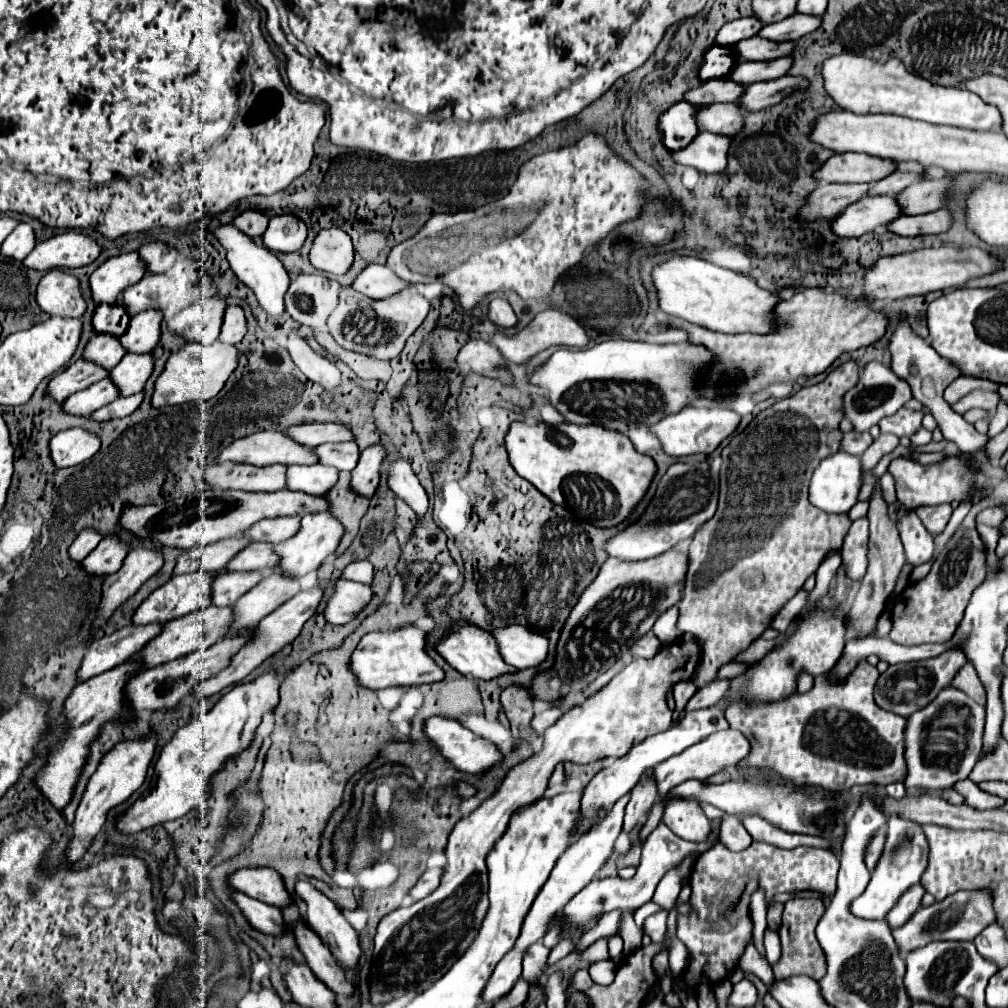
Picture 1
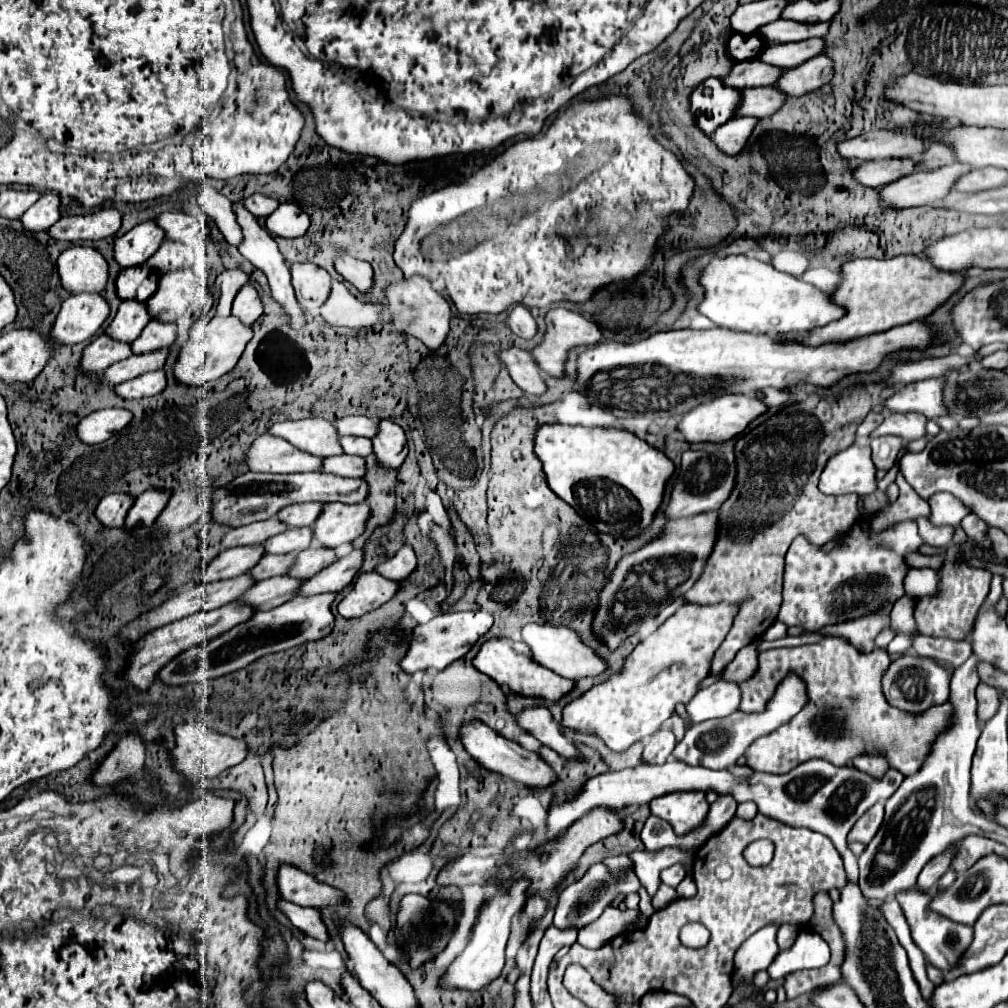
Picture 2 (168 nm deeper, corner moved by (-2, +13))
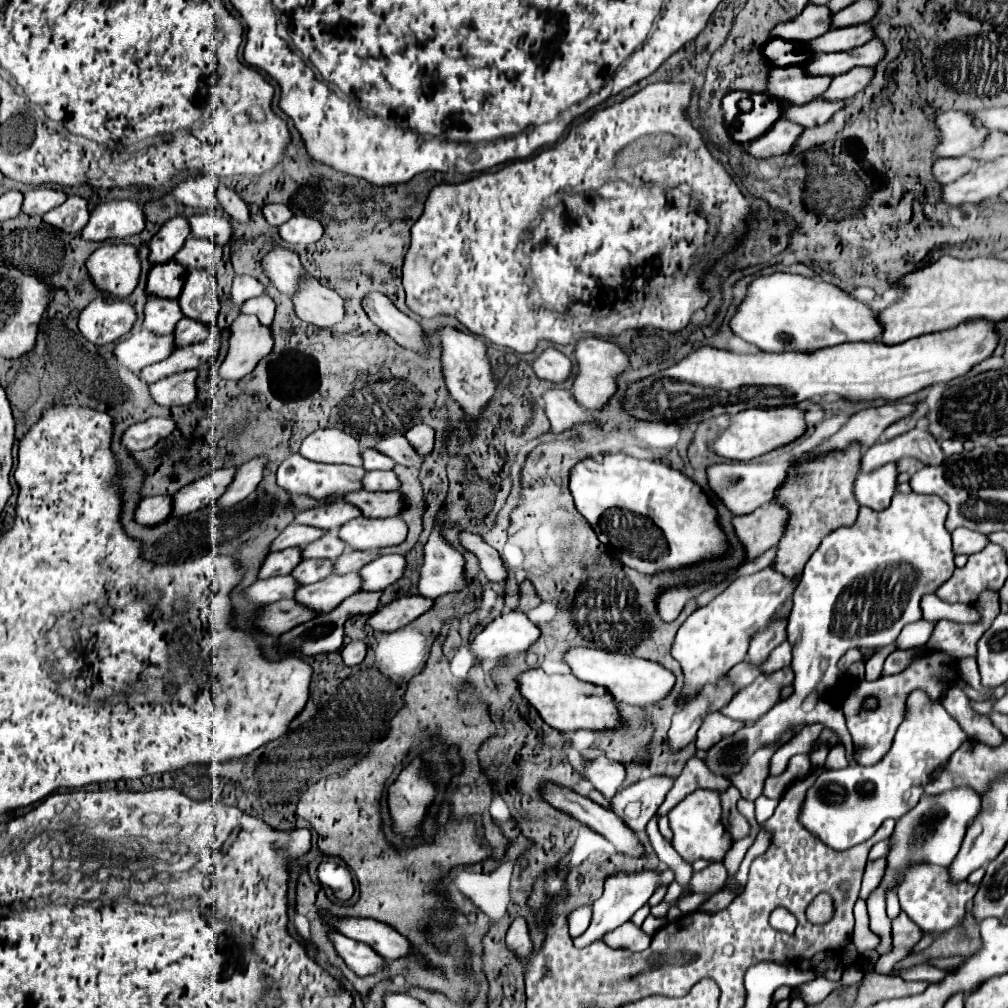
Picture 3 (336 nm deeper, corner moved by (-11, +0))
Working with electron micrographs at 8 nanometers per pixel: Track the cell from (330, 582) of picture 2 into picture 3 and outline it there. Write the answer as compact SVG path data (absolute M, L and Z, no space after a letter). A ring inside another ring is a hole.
M386 554L372 560L358 572L362 580L362 590L376 592L376 590L386 588L388 584L396 582L402 576L404 566L406 566L404 556L396 556L396 554Z

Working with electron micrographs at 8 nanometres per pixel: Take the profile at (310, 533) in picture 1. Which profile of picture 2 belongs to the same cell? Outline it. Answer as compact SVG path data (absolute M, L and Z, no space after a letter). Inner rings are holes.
M327 503L319 519L315 521L315 543L323 547L339 547L341 543L351 543L363 535L367 519L371 517L371 507L367 503L345 505Z

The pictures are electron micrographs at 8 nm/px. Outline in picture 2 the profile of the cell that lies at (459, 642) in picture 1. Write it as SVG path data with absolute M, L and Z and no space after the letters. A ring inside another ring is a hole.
M511 639L487 641L487 643L483 643L483 647L481 647L477 659L473 661L473 665L481 673L485 673L493 681L497 681L501 687L507 687L513 693L519 693L519 695L525 695L525 697L539 697L539 699L547 699L547 701L559 701L561 697L565 697L575 687L575 681L563 679L561 675L555 675L547 667L535 663L529 647L523 641L511 641Z

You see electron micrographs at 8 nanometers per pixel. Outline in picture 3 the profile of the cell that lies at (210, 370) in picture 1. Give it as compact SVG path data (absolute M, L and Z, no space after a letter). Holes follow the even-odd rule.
M238 316L230 324L228 354L218 368L222 380L240 380L254 370L260 358L272 352L270 328L262 326L256 316Z

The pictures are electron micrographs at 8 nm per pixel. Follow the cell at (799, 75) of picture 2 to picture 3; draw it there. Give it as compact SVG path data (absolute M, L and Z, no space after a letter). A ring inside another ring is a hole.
M858 66L858 68L852 68L844 74L838 74L832 78L828 90L820 96L824 100L848 100L850 96L854 96L856 92L860 92L872 78L872 68L864 68L864 66Z

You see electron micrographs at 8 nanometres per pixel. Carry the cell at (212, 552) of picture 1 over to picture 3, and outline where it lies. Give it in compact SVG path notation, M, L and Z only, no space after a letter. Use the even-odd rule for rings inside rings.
M290 524L288 528L284 528L284 532L280 532L280 536L272 542L270 552L278 552L284 548L304 548L306 544L310 544L312 540L324 536L326 532L320 528L312 528L312 526L300 526L300 524Z

